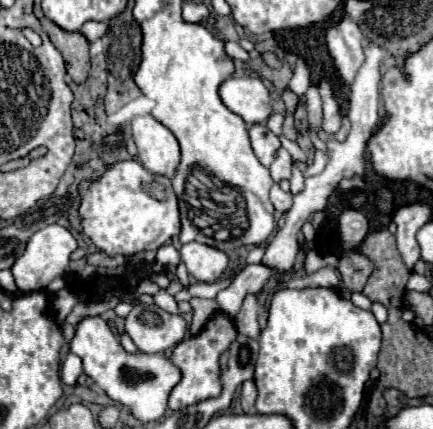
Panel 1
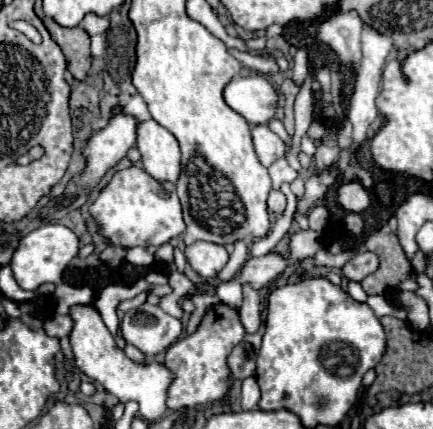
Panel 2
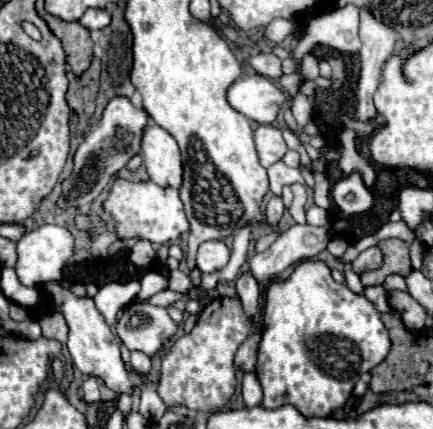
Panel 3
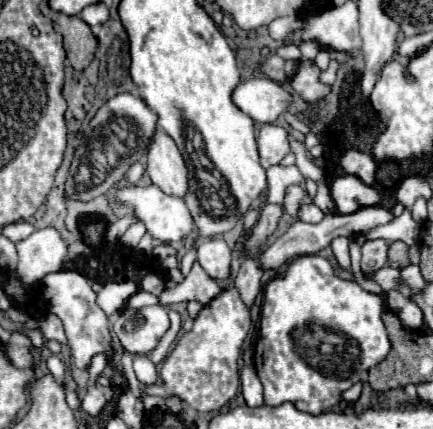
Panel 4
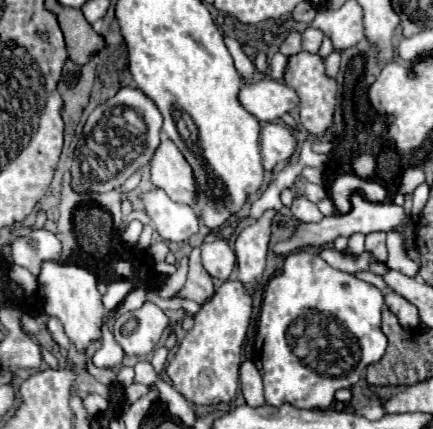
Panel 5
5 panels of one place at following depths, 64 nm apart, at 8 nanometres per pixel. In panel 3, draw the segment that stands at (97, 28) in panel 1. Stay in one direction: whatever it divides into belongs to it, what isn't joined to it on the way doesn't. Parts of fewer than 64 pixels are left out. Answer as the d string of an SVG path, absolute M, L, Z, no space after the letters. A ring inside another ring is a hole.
M88 8L80 18L80 24L84 24L88 30L100 30L110 24L110 12L106 8Z

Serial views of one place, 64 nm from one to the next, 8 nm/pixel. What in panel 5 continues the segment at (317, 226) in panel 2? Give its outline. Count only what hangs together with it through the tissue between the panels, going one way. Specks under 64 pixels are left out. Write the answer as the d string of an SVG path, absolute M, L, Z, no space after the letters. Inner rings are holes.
M296 196L292 206L290 206L290 212L300 222L320 222L324 218L322 212L318 210L318 206L312 204L306 196Z

